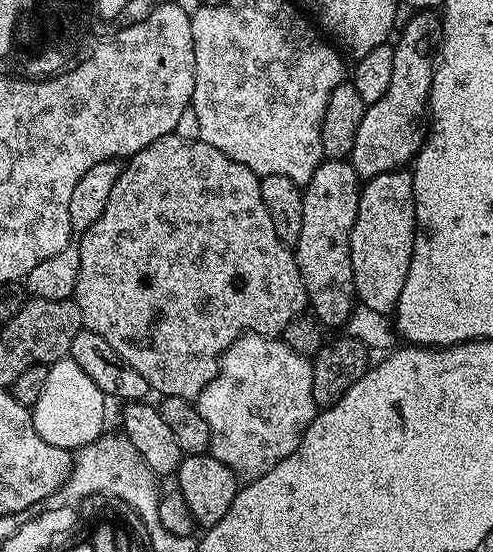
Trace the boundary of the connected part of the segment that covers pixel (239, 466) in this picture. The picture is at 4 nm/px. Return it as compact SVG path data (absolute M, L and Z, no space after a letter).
M251 332L241 334L220 357L220 371L194 399L194 405L210 428L209 451L215 458L222 460L222 464L226 464L226 468L230 468L237 479L245 483L253 482L286 460L286 456L298 448L306 428L316 419L318 407L314 400L312 358L294 352L294 348L287 346L279 337Z

